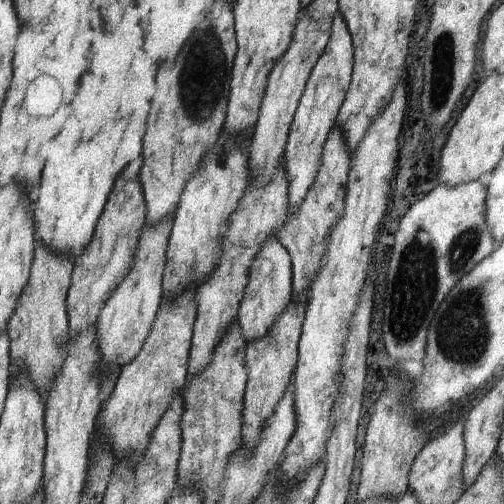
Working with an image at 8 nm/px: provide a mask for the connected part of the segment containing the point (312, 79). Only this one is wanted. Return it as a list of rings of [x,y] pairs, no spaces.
[[[337,13],[333,16],[333,22],[329,27],[329,40],[325,50],[321,52],[319,60],[309,73],[304,89],[299,97],[284,146],[285,180],[287,180],[287,211],[293,212],[305,196],[309,185],[317,174],[317,167],[321,162],[321,149],[329,136],[329,130],[333,128],[339,107],[343,102],[345,92],[350,81],[352,68],[353,44],[349,38],[349,32],[345,22]]]

